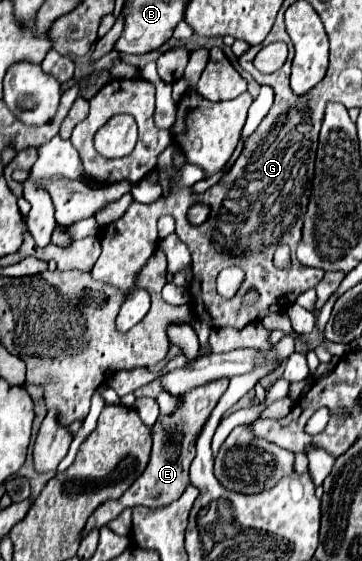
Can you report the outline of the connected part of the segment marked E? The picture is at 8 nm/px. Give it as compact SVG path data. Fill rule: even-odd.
M225 377L219 379L219 381L211 381L207 385L195 387L195 389L181 395L181 403L177 405L177 409L171 415L161 415L157 419L157 423L151 427L153 449L151 449L151 459L147 463L147 469L123 493L123 497L119 497L117 501L107 501L107 503L99 505L93 511L93 515L89 517L83 533L89 533L95 527L99 529L99 527L107 525L111 519L115 519L127 507L137 507L137 505L163 507L163 505L169 505L171 501L177 501L185 493L185 489L189 487L189 465L195 459L197 437L199 437L207 417L211 415L211 411L215 409L219 397L225 393L227 387L229 387L229 379Z

